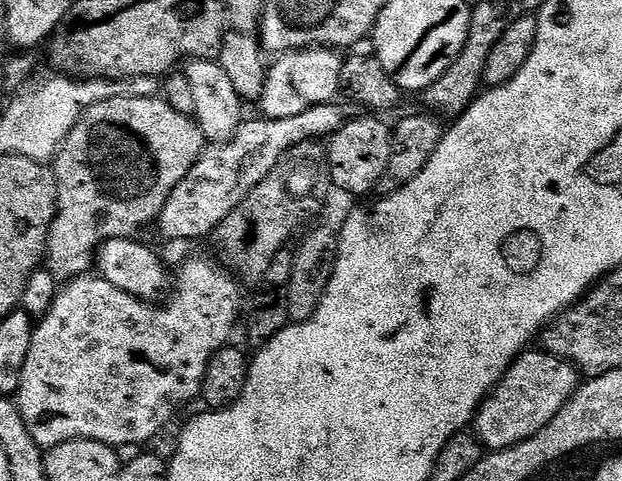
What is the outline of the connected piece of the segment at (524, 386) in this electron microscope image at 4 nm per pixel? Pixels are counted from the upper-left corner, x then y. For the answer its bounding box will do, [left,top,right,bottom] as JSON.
[472,350,580,452]

